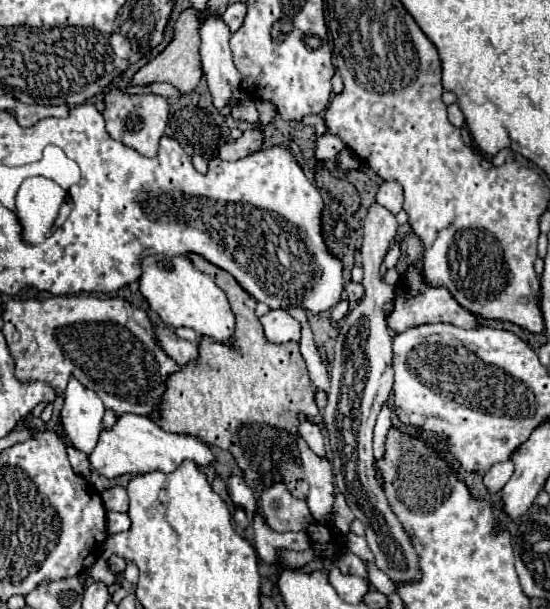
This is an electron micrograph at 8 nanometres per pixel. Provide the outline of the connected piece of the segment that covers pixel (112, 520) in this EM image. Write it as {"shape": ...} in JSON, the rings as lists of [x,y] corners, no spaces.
{"shape":[[[108,513],[106,517],[106,525],[108,525],[108,533],[120,533],[120,531],[128,531],[130,529],[130,517],[126,513]]]}

